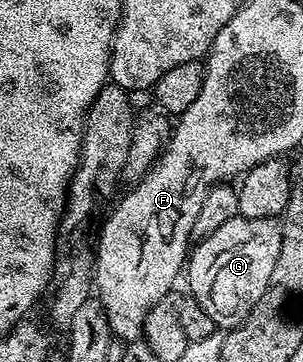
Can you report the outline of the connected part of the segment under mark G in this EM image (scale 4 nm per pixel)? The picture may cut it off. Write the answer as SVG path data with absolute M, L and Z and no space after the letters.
M241 216L220 224L207 238L201 239L189 251L188 261L184 267L184 278L190 281L189 297L195 298L212 316L215 327L223 331L239 326L252 312L252 308L264 296L268 284L272 280L272 271L276 268L276 260L280 257L282 243L282 223L278 218L243 218Z

